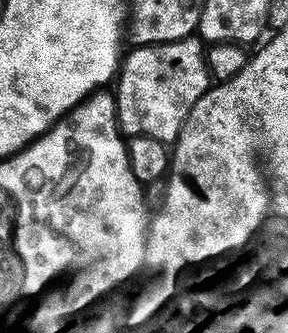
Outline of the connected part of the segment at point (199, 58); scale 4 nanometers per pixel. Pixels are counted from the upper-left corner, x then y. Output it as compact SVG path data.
M189 36L176 42L158 42L150 46L137 45L123 55L118 66L118 77L115 79L114 97L116 100L116 120L121 135L145 134L154 136L154 140L165 144L175 143L181 128L186 124L194 104L208 90L210 73L206 57L206 46L199 37Z

